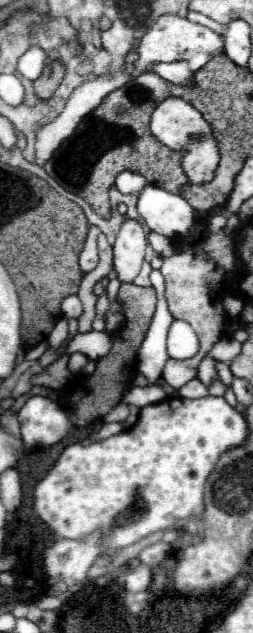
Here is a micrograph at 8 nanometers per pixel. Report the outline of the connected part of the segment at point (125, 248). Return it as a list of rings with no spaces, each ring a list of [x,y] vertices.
[[[125,218],[117,240],[113,244],[115,254],[115,270],[121,282],[133,282],[141,270],[147,248],[147,234],[137,220]]]

